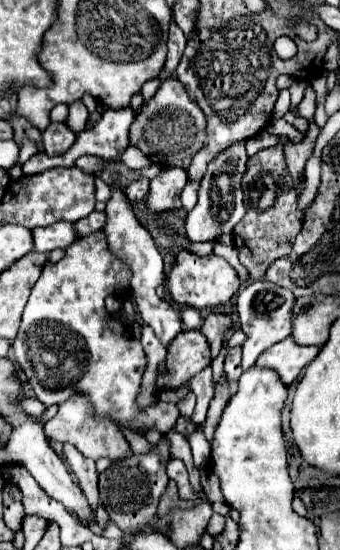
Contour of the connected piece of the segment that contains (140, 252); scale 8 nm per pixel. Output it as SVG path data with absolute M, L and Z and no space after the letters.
M116 184L112 186L112 198L106 204L106 214L108 214L108 222L106 222L104 234L108 238L110 248L114 248L114 252L118 252L118 260L122 260L132 270L130 290L132 290L132 296L134 296L134 304L138 306L138 312L142 316L142 322L148 324L156 332L156 336L160 338L160 342L164 346L170 346L170 340L174 340L182 332L182 320L180 320L180 312L176 312L172 308L160 308L162 300L158 298L156 288L162 286L164 280L166 280L162 254L158 252L148 230L142 228L142 224L136 220L132 206L126 200L124 190L118 188Z

